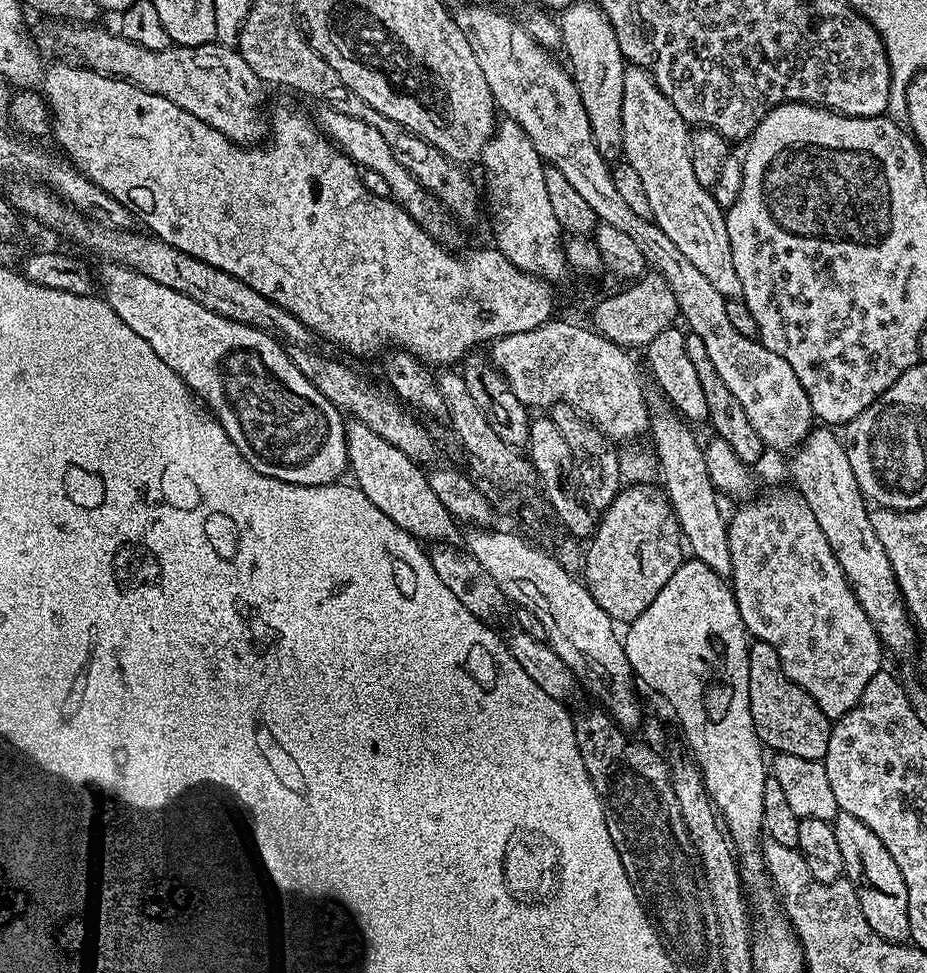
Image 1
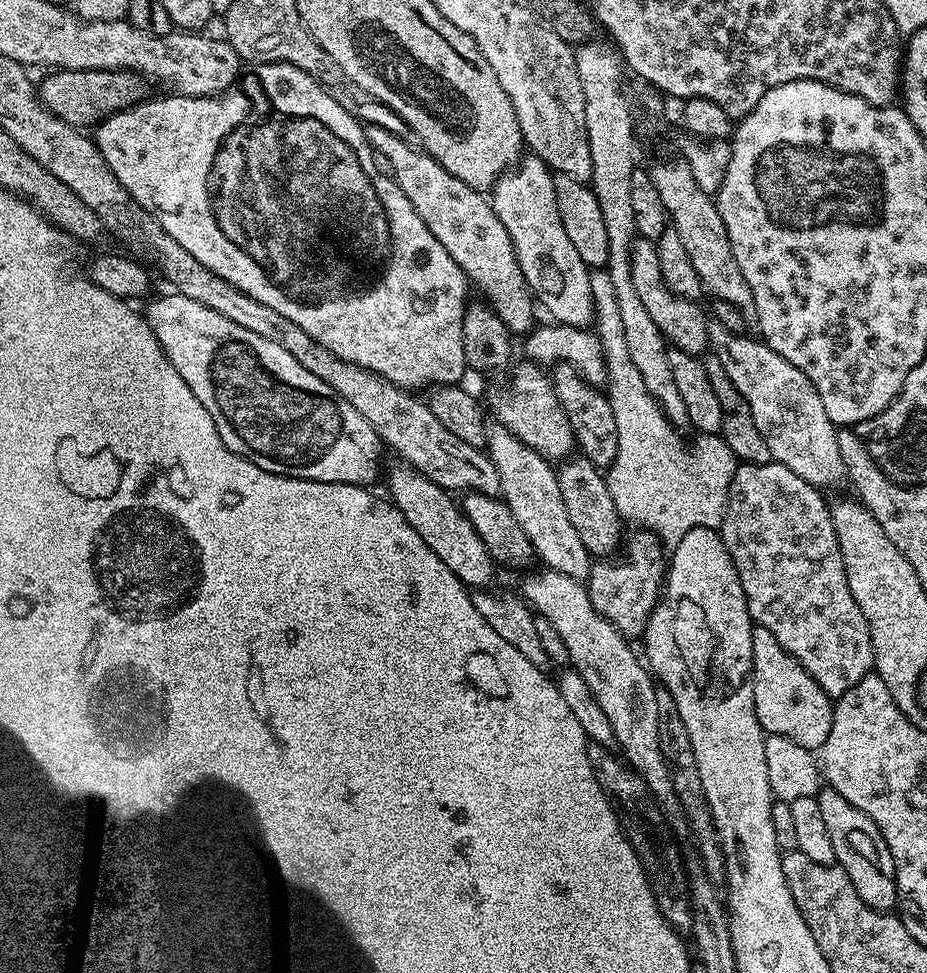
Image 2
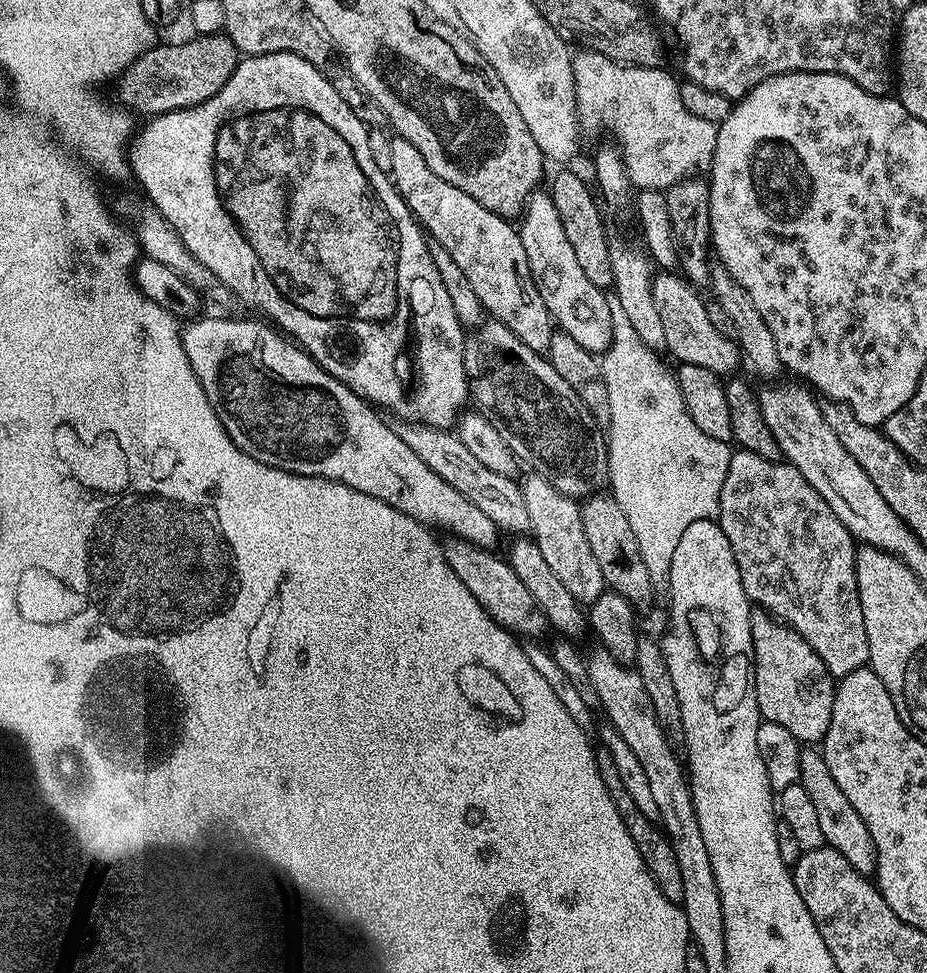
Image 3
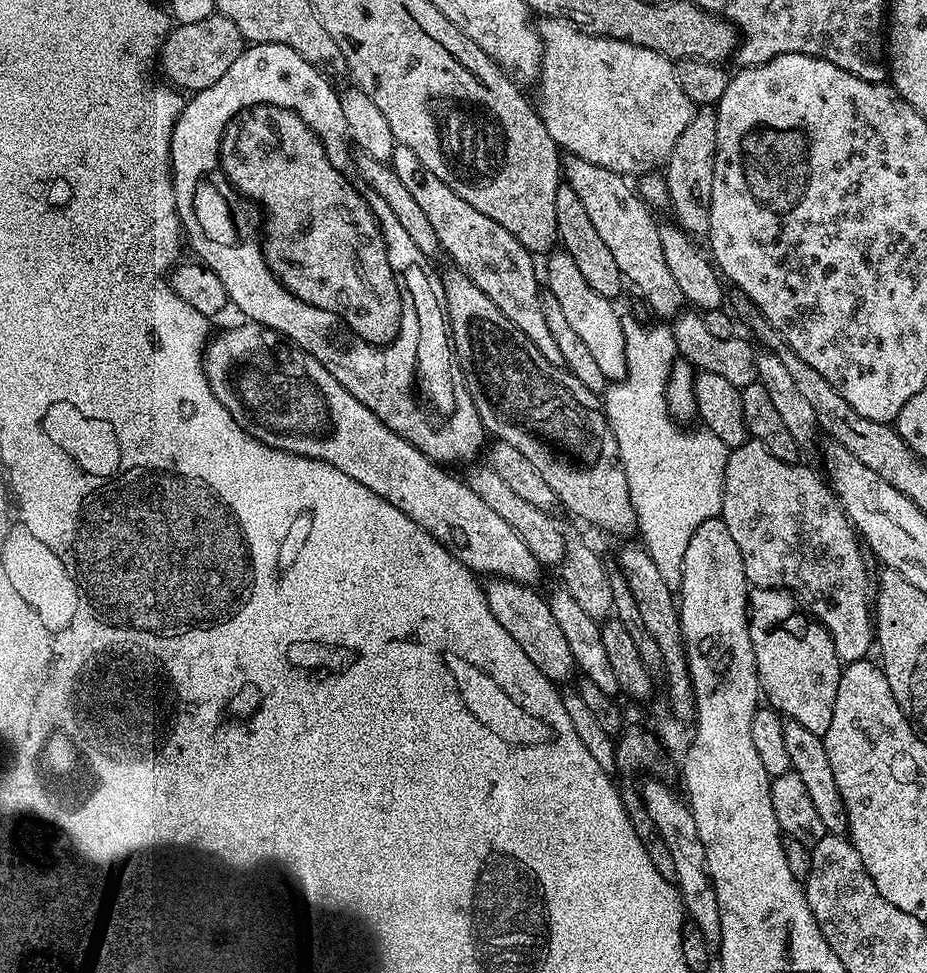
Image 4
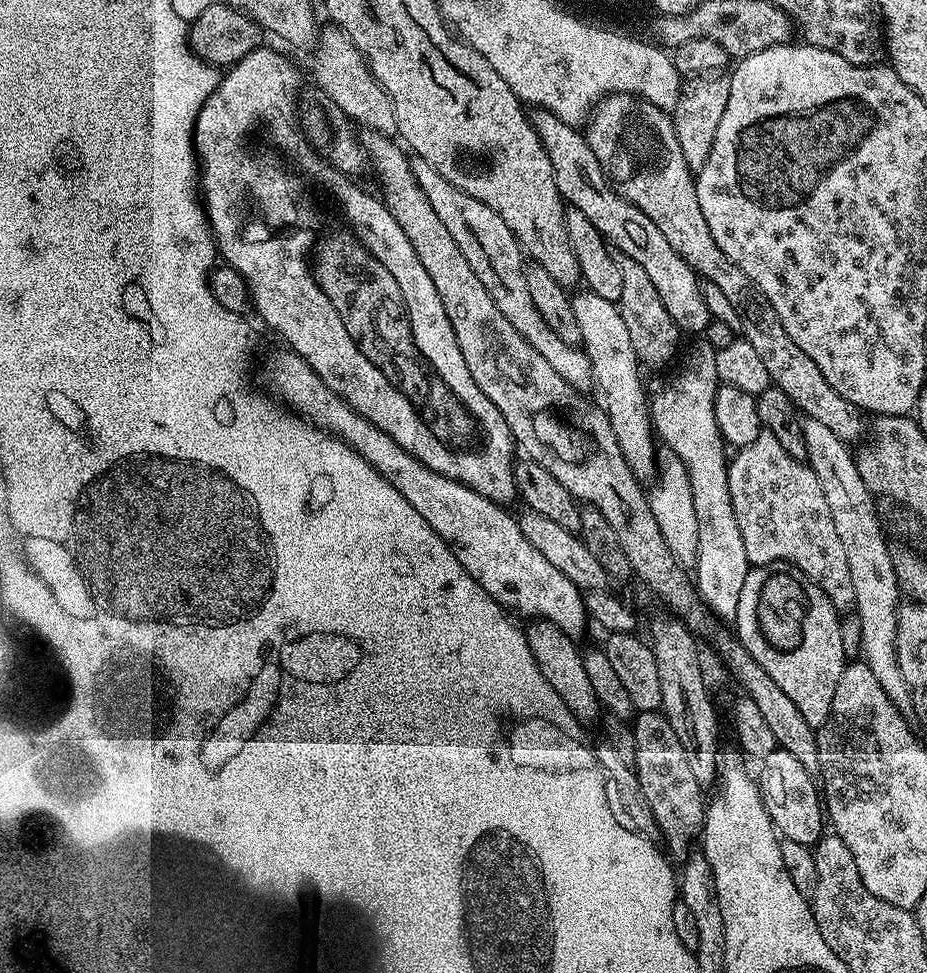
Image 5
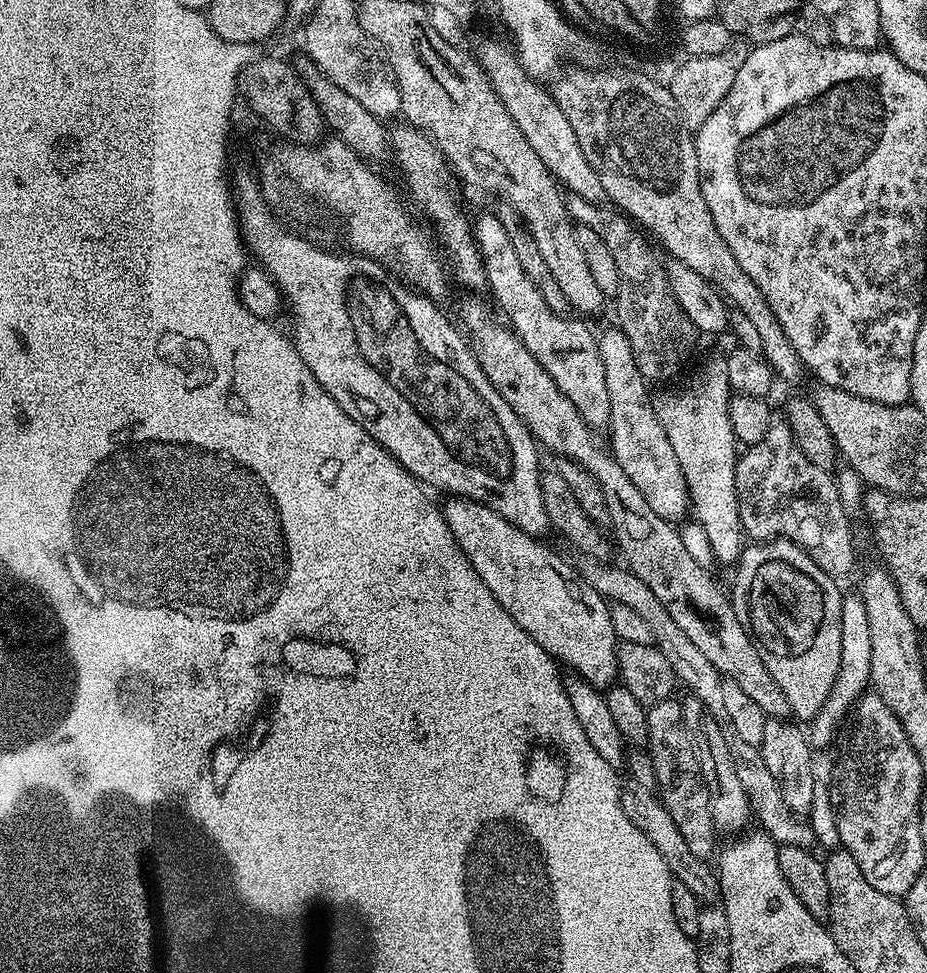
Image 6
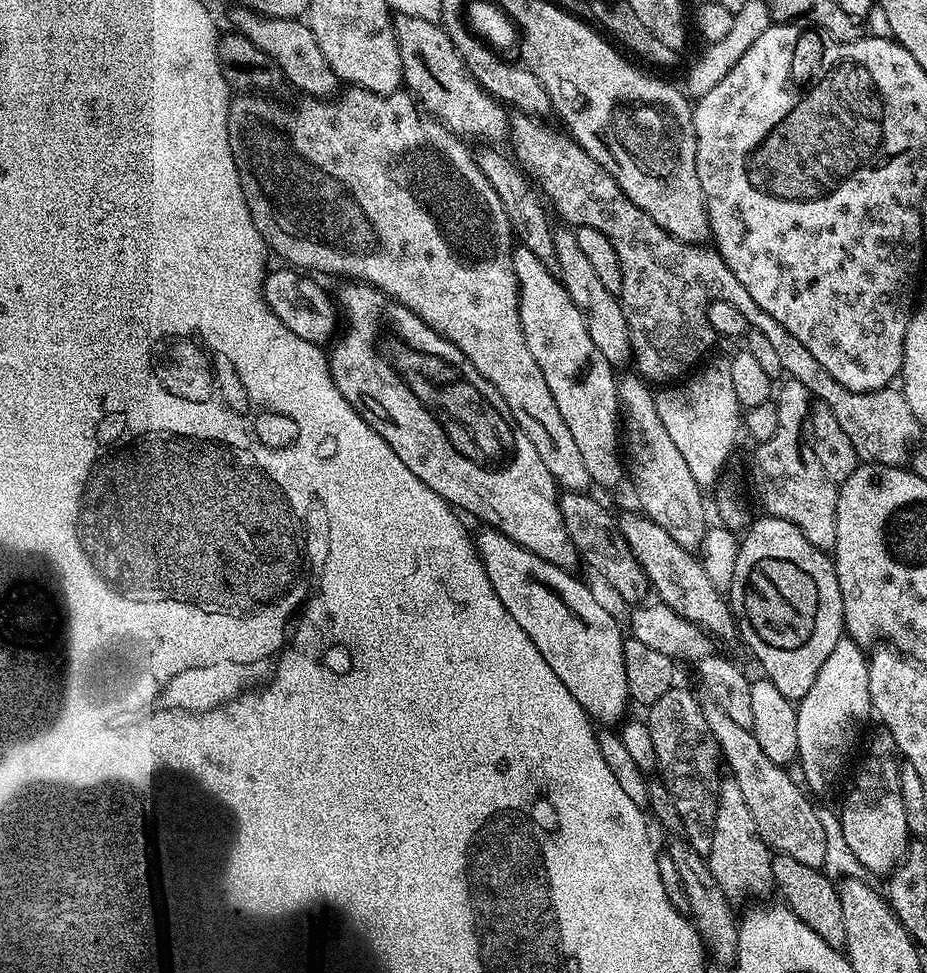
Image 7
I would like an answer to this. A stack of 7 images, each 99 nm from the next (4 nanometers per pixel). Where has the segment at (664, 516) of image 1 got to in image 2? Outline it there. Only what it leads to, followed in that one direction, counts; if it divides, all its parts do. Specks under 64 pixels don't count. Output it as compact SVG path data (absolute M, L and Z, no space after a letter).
M636 530L633 533L629 540L627 537L626 543L623 545L624 557L621 560L600 558L593 563L586 579L586 587L590 606L594 606L594 610L598 610L598 614L602 614L602 618L606 618L606 622L614 625L623 636L640 638L643 637L646 630L648 619L652 617L652 609L656 607L662 595L662 585L666 580L666 560L665 557L664 560L661 557L664 554L663 545L652 532Z

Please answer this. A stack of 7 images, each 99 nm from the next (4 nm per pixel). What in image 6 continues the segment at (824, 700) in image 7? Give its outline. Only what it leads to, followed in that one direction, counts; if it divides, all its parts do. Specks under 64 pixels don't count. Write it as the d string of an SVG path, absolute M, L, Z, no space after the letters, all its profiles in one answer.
M859 591L847 593L842 602L842 650L838 662L838 672L834 684L830 686L830 694L826 702L810 721L810 740L817 749L824 748L832 740L836 727L845 723L855 703L869 687L870 674L870 622L866 622L866 602L862 602Z

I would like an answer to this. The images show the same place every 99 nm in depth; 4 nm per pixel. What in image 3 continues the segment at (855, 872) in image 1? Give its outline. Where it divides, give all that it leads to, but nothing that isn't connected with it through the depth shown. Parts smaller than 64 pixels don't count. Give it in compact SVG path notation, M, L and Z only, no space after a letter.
M816 750L801 751L798 782L806 790L806 794L810 794L810 802L814 802L825 845L838 850L838 854L842 854L842 858L846 858L846 862L850 862L854 870L858 870L863 876L871 877L876 871L876 847L870 838L870 830L866 822L862 822L858 810L854 810L850 798L842 794L842 786L834 782L834 774L830 774L830 766L826 766L823 754Z

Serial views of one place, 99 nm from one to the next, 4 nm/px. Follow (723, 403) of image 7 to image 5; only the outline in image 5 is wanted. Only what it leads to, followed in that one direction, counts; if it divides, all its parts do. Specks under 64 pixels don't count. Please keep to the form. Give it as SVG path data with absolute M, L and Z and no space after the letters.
M702 338L697 339L697 344L685 354L684 357L679 357L678 363L675 365L676 372L672 372L669 376L660 376L664 374L656 374L653 380L649 379L646 384L646 391L648 394L648 413L652 416L652 427L667 451L673 452L675 456L686 466L688 477L690 478L691 490L694 494L694 518L698 518L698 562L694 569L694 583L696 591L700 593L700 599L708 606L709 613L713 617L721 616L722 619L731 621L735 617L738 610L738 594L742 594L742 585L746 582L746 574L750 567L748 559L746 558L746 542L742 542L742 530L738 530L738 518L734 518L734 506L730 506L730 486L728 485L728 461L729 457L724 456L726 445L722 434L718 430L718 422L714 418L714 394L717 388L720 387L720 379L718 378L718 366L716 365L717 349L711 348Z

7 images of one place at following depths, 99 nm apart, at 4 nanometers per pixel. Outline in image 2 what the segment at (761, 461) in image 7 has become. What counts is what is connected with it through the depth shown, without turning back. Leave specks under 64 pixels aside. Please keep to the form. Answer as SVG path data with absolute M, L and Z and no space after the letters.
M775 462L771 464L741 463L730 482L726 514L718 531L724 540L724 545L734 562L734 566L738 570L738 582L742 586L742 594L746 594L746 606L752 616L753 625L770 630L770 634L774 634L778 638L781 646L812 675L814 680L818 682L818 686L822 686L824 693L835 698L846 694L846 690L850 690L850 686L854 686L861 678L869 675L873 671L874 665L872 662L870 626L866 622L858 602L854 602L854 594L850 594L850 582L846 582L846 570L842 562L842 550L838 546L838 534L834 530L832 509L829 501L824 501L824 495L825 493L815 484L798 478L798 474L794 474L794 470L790 470L781 464Z

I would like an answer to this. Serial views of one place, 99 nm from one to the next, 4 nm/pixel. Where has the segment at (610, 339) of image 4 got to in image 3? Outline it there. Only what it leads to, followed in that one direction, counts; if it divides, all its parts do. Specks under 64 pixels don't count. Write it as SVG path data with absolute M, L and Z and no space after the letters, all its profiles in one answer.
M544 190L533 192L524 205L520 222L518 231L522 238L522 250L526 250L526 262L530 262L530 274L559 331L570 334L574 342L586 346L593 354L604 353L612 337L610 306L606 306L605 289L594 286L594 282L588 281L586 273L580 269L551 195Z

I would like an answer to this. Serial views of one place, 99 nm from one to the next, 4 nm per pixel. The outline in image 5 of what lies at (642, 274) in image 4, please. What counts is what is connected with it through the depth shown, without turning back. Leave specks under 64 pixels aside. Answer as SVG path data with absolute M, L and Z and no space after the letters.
M543 110L533 111L530 119L546 154L550 154L550 166L554 166L554 182L561 200L582 210L620 256L634 258L634 262L646 270L650 282L654 282L654 290L658 290L658 298L662 298L662 306L666 306L666 314L674 318L681 333L702 334L713 318L706 308L706 298L702 298L702 282L697 273L676 253L674 246L666 242L662 230L658 230L638 206L619 196L579 127L562 122L562 118Z

